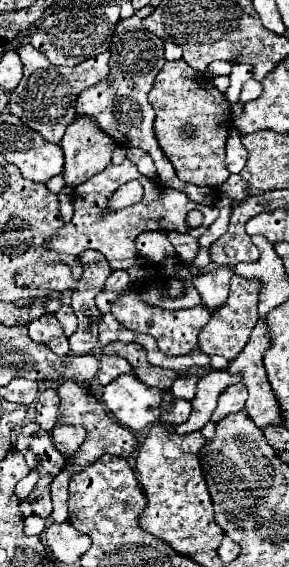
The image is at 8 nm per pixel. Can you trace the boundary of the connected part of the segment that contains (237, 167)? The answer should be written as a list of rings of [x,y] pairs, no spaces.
[[[231,127],[227,143],[225,143],[225,165],[231,173],[241,173],[241,169],[245,167],[245,161],[247,161],[247,151],[241,145],[241,137],[237,129]]]

